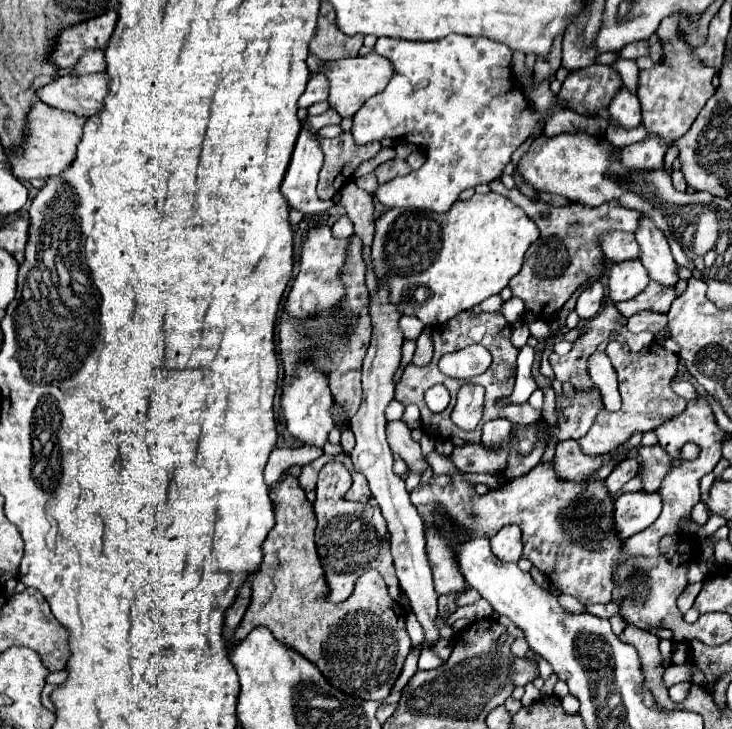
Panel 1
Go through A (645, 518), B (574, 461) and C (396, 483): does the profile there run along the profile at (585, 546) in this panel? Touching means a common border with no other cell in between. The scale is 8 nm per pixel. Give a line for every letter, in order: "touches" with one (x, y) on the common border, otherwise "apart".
A: touches (614, 521)
B: touches (565, 479)
C: touches (425, 543)

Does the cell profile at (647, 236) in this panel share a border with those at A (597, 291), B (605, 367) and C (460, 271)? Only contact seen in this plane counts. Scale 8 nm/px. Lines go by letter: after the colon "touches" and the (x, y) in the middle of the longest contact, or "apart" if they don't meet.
A: apart
B: apart
C: apart

